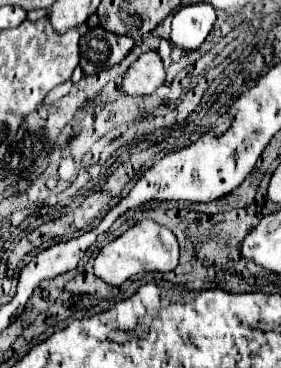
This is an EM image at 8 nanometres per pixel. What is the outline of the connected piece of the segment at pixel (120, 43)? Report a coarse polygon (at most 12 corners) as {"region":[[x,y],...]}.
{"region":[[101,26],[81,36],[85,74],[119,64],[135,46]]}

